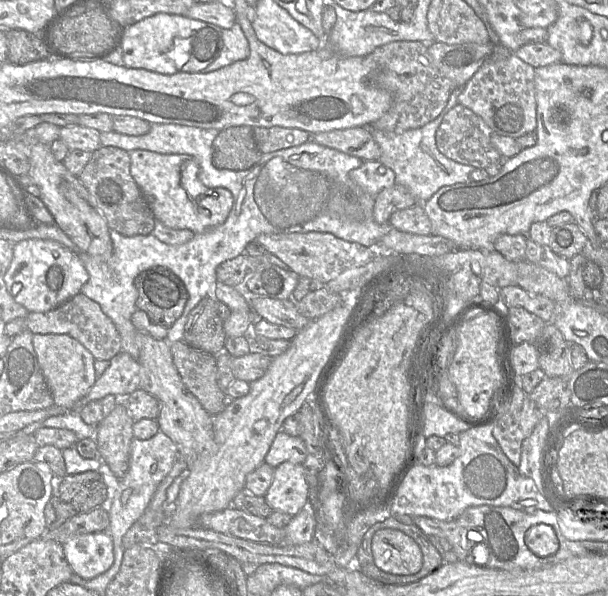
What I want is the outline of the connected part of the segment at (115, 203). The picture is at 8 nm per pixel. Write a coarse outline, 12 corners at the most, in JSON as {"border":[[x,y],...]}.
{"border":[[101,146],[78,175],[111,230],[149,235],[156,219],[130,153]]}

